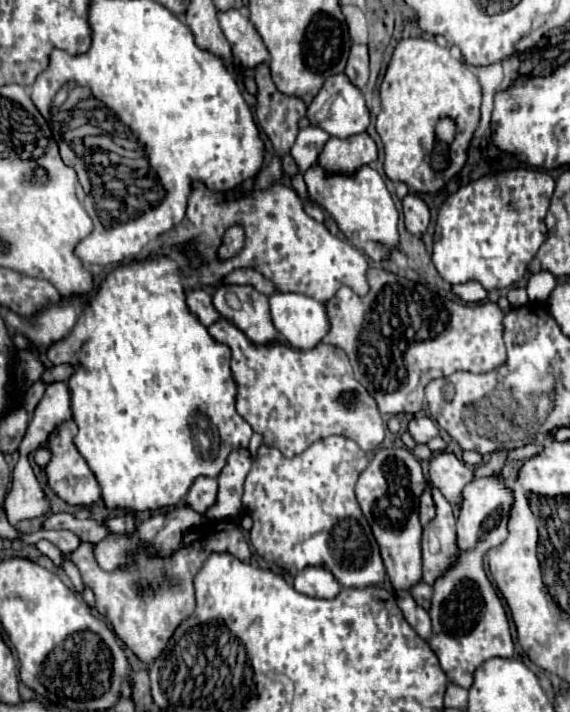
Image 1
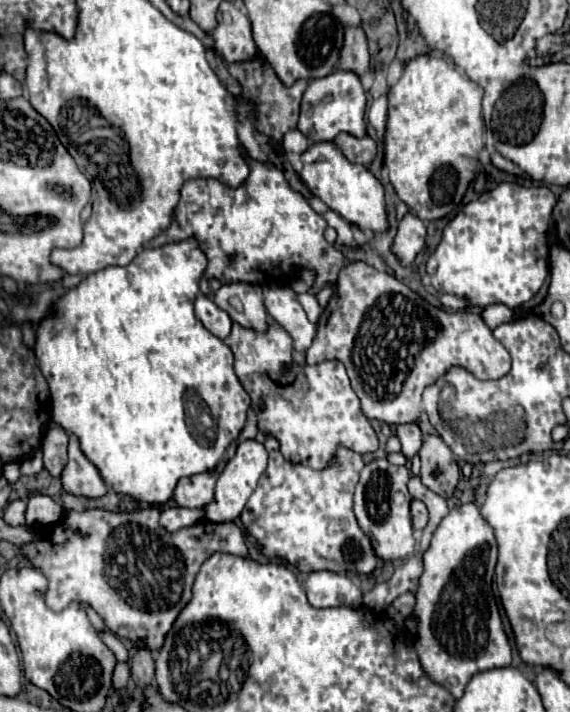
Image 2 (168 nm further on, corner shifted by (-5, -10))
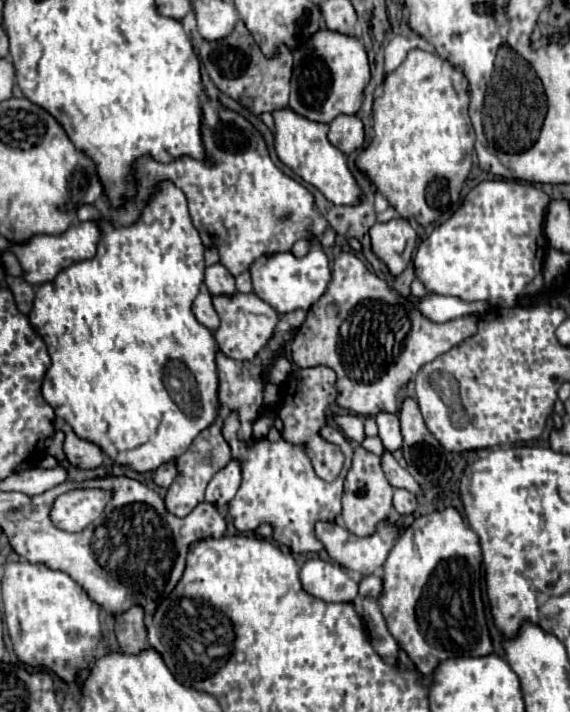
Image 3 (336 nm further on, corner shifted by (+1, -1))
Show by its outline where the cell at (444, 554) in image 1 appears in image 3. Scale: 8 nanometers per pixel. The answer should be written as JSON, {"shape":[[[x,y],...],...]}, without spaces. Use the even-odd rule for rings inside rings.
{"shape":[[[385,452],[383,456],[383,470],[385,470],[385,476],[389,478],[389,484],[395,486],[395,488],[405,488],[409,492],[413,492],[415,496],[423,496],[423,488],[417,484],[417,480],[405,470],[399,466],[399,462],[391,456],[391,452]]]}

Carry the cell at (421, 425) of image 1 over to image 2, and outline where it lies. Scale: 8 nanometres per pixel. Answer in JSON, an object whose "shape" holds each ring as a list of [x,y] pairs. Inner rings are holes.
{"shape":[[[411,423],[411,425],[397,425],[395,435],[401,441],[401,453],[411,459],[413,455],[417,455],[417,451],[421,449],[421,439],[423,439],[423,431],[419,429],[419,425]]]}

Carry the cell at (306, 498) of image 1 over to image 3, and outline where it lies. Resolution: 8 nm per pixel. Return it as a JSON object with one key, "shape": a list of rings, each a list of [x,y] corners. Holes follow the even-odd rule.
{"shape":[[[231,414],[227,418],[227,422],[223,424],[223,434],[225,434],[225,438],[229,438],[233,456],[241,458],[241,464],[243,464],[241,488],[237,490],[237,496],[229,504],[229,514],[233,516],[235,528],[239,532],[253,532],[259,524],[271,524],[273,538],[279,544],[291,548],[293,552],[299,552],[299,554],[321,552],[323,544],[315,536],[313,526],[319,520],[335,522],[337,516],[341,514],[343,482],[351,468],[351,458],[353,458],[353,448],[351,448],[349,440],[343,436],[341,430],[337,430],[333,426],[325,426],[321,430],[321,434],[329,442],[341,446],[341,450],[345,454],[345,466],[343,466],[339,478],[335,482],[325,482],[313,472],[309,458],[305,456],[305,452],[299,446],[293,446],[285,440],[279,440],[273,444],[269,440],[261,440],[261,442],[257,442],[257,446],[247,448],[245,442],[237,440],[237,428],[239,428],[237,416]]]}

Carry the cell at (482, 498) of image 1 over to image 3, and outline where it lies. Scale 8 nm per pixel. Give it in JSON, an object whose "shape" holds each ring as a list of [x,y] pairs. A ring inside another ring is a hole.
{"shape":[[[453,506],[417,518],[389,552],[389,558],[385,560],[383,596],[379,598],[381,612],[389,622],[389,632],[397,638],[397,644],[407,652],[421,674],[431,676],[437,666],[449,658],[487,656],[493,652],[481,600],[481,570],[483,552],[479,536],[467,526],[461,512]]]}

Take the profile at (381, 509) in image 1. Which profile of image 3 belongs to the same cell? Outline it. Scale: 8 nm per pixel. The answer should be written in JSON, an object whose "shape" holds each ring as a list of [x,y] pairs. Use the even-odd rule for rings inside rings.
{"shape":[[[361,446],[355,448],[353,466],[345,480],[341,520],[345,522],[349,532],[353,532],[357,536],[371,536],[377,532],[379,524],[385,522],[391,514],[393,514],[393,486],[385,478],[385,472],[381,468],[381,456],[369,452]]]}

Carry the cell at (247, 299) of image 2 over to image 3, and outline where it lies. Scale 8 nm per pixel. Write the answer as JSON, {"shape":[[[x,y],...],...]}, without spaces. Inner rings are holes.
{"shape":[[[213,264],[213,266],[205,268],[205,286],[211,292],[211,296],[233,296],[233,294],[237,294],[235,278],[221,264]]]}

